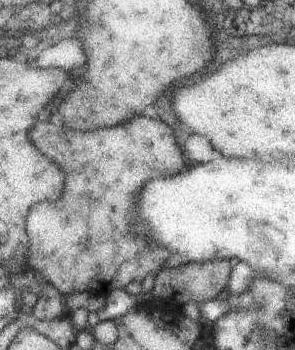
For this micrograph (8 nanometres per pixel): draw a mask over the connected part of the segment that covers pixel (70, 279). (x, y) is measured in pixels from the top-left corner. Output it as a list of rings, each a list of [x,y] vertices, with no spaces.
[[[133,117],[121,125],[93,131],[69,131],[53,123],[37,123],[29,129],[29,141],[65,175],[61,197],[53,203],[37,203],[29,207],[25,215],[25,233],[29,241],[25,263],[33,269],[36,278],[43,277],[43,281],[55,287],[61,295],[91,292],[105,297],[111,290],[123,290],[129,281],[141,281],[146,276],[155,277],[173,253],[155,241],[149,241],[145,231],[141,235],[133,235],[129,221],[133,215],[137,189],[143,185],[143,181],[153,175],[171,175],[183,163],[179,147],[173,141],[173,131],[163,121],[147,117]]]

